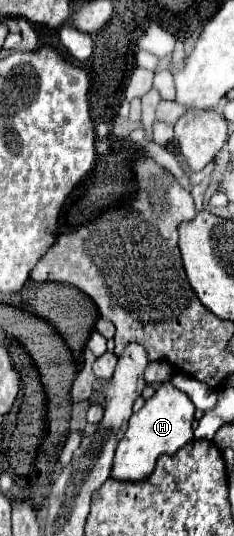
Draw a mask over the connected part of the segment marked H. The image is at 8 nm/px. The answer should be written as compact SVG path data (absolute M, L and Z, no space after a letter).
M170 381L162 383L156 389L156 393L144 403L144 407L130 417L126 435L116 447L112 477L122 481L146 479L154 471L154 463L162 453L174 455L182 445L194 439L194 429L192 429L194 413L196 413L196 407L184 391L176 389Z

